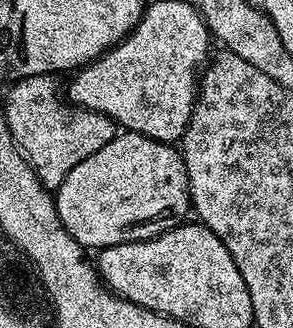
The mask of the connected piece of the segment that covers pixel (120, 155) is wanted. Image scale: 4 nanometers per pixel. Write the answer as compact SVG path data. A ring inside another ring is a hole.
M135 131L116 134L102 149L80 161L59 185L54 195L54 204L64 229L79 245L87 249L154 239L179 226L192 207L188 173L181 150L177 146L144 137Z

